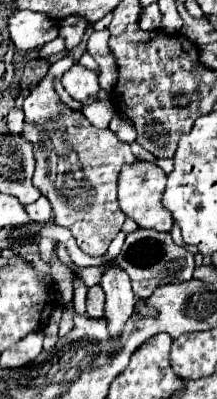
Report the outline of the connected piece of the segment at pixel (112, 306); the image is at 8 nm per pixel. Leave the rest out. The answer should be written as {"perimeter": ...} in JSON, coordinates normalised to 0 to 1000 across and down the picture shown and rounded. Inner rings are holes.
{"perimeter":[[[498,662],[498,682],[470,692],[461,717],[479,722],[479,737],[488,737],[479,797],[498,807],[498,827],[507,827],[507,842],[525,852],[525,867],[535,867],[544,847],[562,837],[571,807],[618,782],[627,742],[608,732],[590,687],[535,667],[507,667],[507,662]]]}

